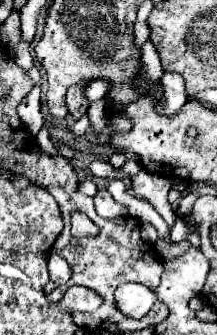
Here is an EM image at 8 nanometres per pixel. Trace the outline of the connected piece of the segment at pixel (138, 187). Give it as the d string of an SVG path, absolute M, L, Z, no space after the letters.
M141 170L137 176L131 178L131 190L135 196L147 200L171 228L176 220L176 215L171 210L171 204L167 202L167 192L171 190L171 180L151 174L147 170Z

